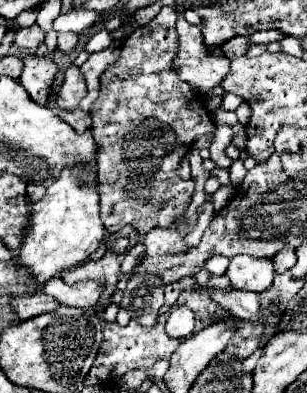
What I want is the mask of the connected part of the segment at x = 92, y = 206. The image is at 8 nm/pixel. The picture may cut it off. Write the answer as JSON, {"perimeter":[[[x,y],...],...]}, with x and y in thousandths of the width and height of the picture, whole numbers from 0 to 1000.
{"perimeter":[[[313,410],[208,430],[195,455],[156,476],[150,496],[104,522],[98,573],[52,674],[85,679],[117,720],[143,725],[202,690],[267,674],[332,618],[345,583],[326,557],[326,496],[306,450]]]}

